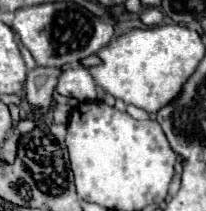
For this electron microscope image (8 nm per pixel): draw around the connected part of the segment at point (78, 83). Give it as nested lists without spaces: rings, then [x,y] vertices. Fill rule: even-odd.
[[[82,66],[68,68],[58,80],[58,92],[68,98],[76,98],[80,102],[96,100],[96,86],[90,72]]]

